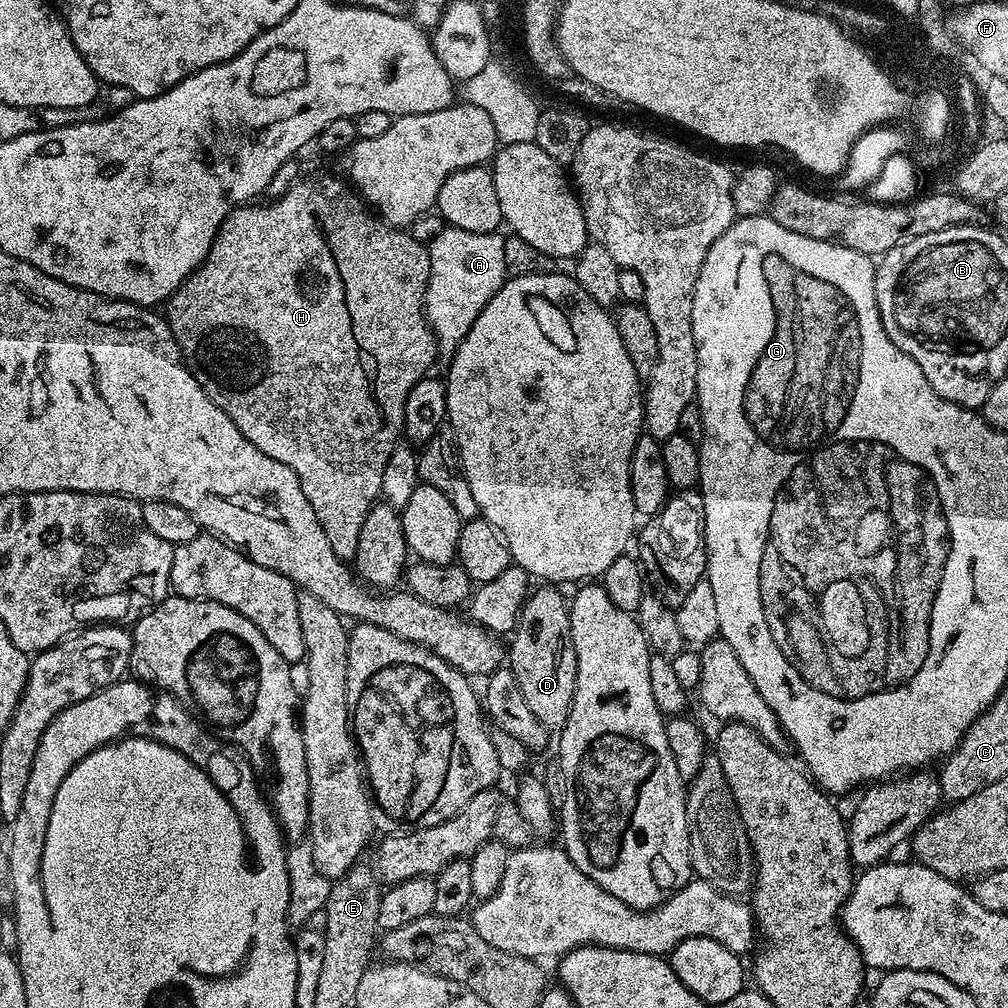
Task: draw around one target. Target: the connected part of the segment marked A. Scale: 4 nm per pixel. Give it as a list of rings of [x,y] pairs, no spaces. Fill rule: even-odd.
[[[451,226],[443,229],[426,247],[430,254],[430,278],[424,295],[424,315],[436,335],[441,353],[451,354],[466,338],[474,320],[504,285],[507,262],[504,261],[505,237],[496,232],[464,232]]]

